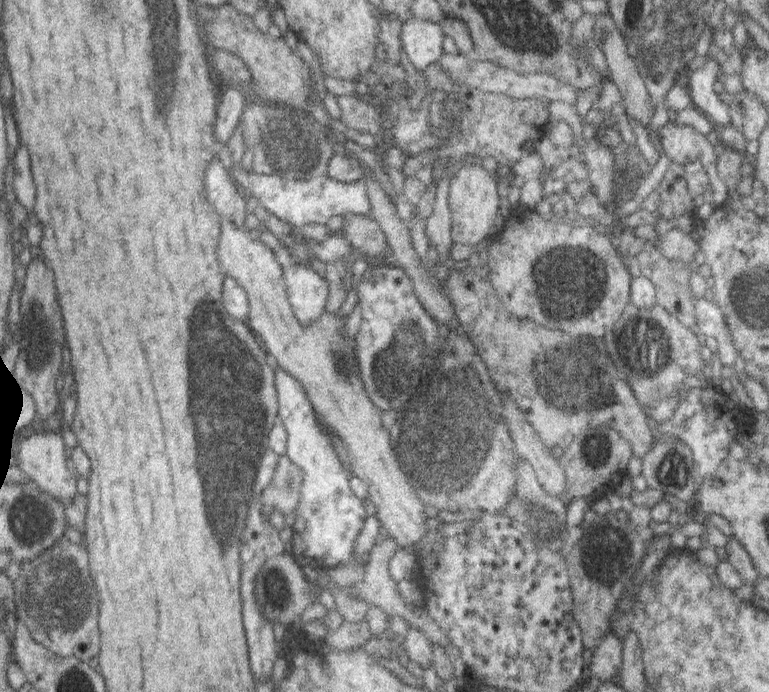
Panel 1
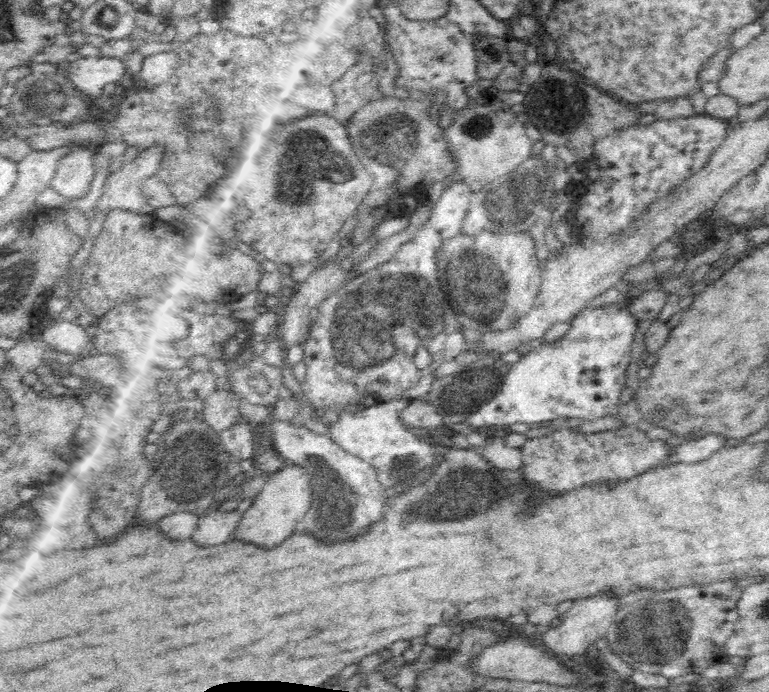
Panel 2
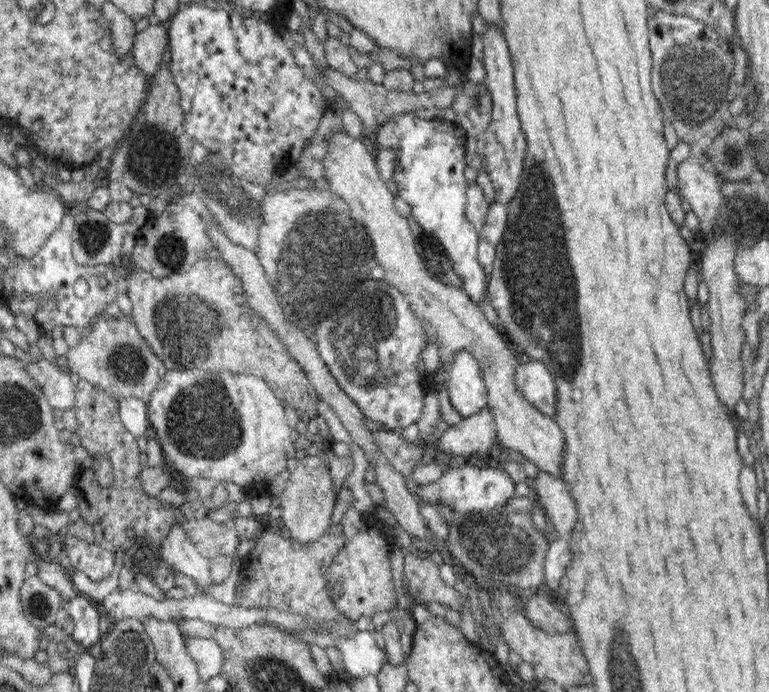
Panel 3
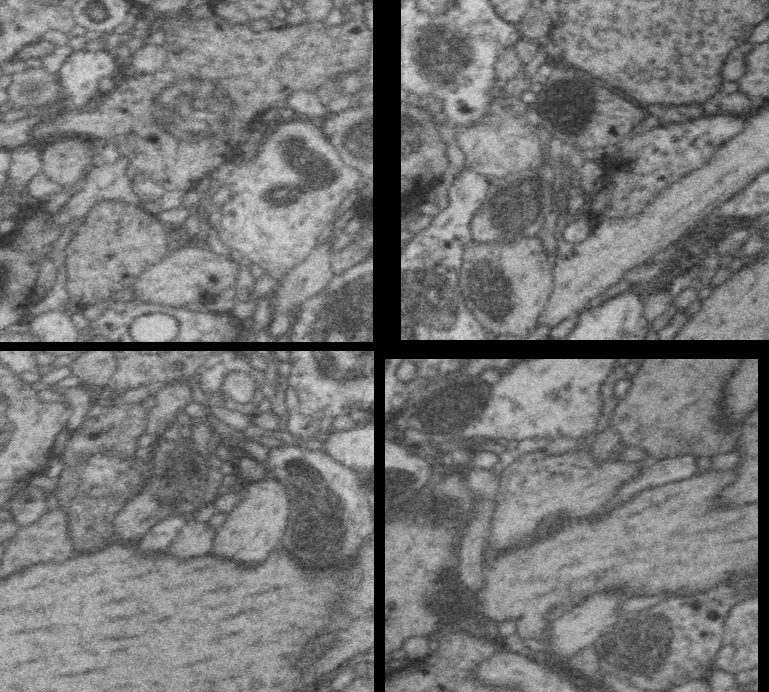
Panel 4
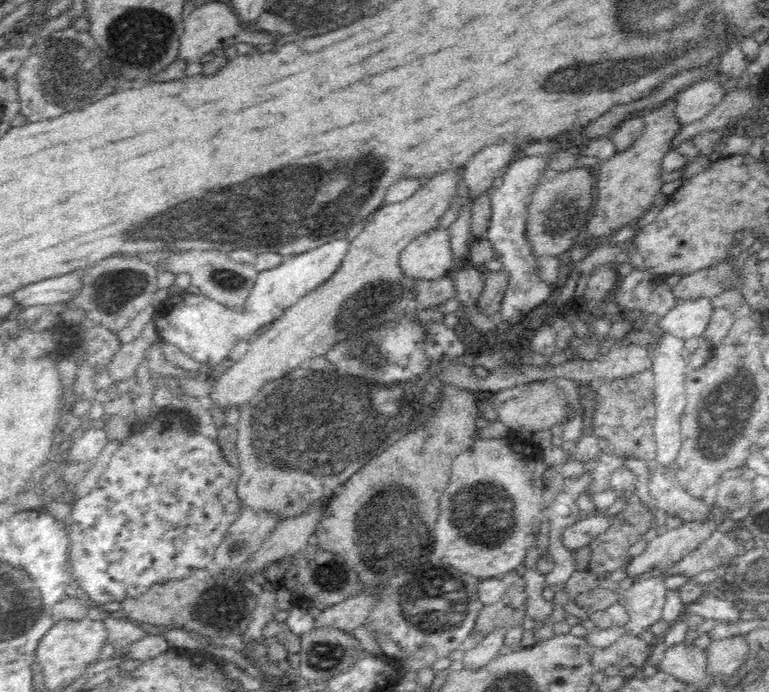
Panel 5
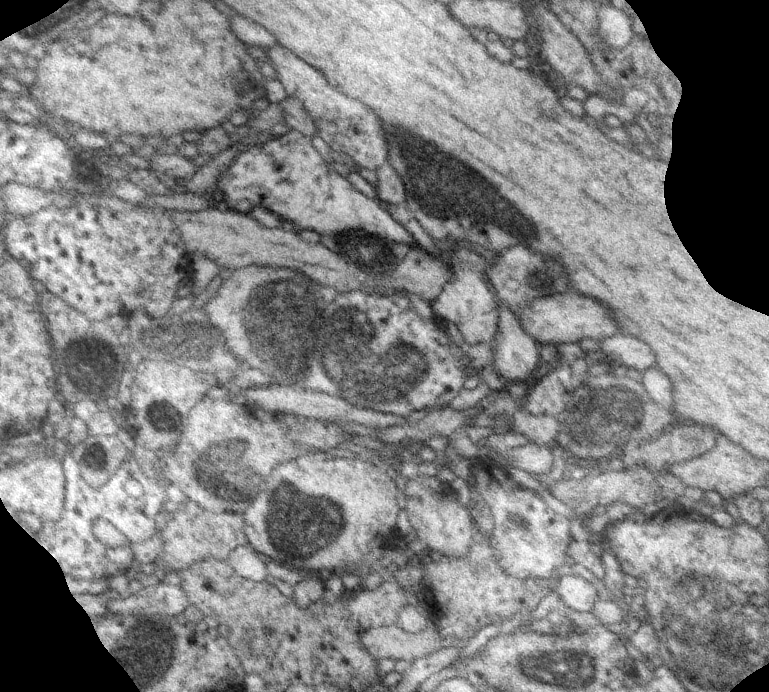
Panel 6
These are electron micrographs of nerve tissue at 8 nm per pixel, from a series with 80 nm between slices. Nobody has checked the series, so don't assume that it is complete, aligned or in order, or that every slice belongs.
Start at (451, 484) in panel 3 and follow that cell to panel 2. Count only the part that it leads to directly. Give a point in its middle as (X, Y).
(238, 440)

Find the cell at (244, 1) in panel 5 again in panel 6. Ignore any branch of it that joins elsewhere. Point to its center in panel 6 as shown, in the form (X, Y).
(615, 29)

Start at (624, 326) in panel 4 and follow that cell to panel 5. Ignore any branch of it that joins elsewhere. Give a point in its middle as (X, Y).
(204, 330)

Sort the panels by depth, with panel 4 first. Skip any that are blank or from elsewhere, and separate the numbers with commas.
4, 2, 6, 3, 1, 5

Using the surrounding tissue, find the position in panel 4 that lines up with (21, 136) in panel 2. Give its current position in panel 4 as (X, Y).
(12, 127)

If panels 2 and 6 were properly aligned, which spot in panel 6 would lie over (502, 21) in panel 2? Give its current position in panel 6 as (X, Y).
(66, 465)

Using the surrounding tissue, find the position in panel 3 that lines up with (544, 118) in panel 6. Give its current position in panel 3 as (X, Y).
(656, 284)

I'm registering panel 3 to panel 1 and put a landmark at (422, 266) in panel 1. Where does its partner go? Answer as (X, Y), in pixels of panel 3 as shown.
(352, 427)

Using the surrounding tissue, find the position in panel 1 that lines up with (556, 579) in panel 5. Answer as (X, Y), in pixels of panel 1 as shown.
(647, 225)

